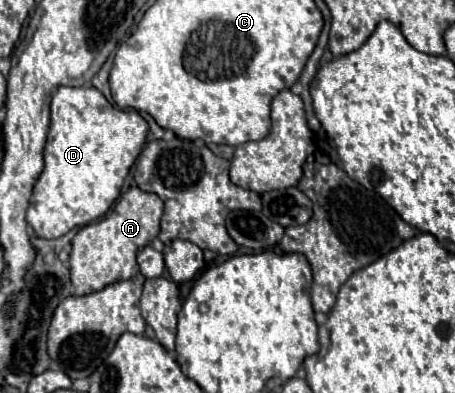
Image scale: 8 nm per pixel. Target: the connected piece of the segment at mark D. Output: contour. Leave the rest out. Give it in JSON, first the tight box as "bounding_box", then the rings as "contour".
{"bounding_box":[28,86,148,238],"contour":[[[60,86],[52,96],[44,170],[34,184],[28,224],[42,238],[60,238],[74,226],[102,218],[120,194],[130,166],[146,143],[148,122],[136,110],[112,106],[94,86]]]}

